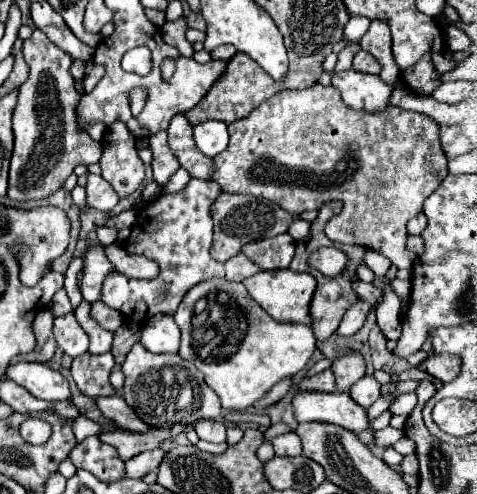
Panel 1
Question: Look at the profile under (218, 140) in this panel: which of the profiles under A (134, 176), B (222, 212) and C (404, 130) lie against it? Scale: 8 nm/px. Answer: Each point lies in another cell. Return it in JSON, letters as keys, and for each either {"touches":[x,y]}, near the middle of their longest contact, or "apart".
{"A":"apart","B":"apart","C":{"touches":[228,142]}}

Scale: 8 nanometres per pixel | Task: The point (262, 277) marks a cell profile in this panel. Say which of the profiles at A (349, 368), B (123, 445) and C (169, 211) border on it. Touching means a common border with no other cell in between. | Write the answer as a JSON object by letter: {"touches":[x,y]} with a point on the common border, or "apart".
{"A":"apart","B":"apart","C":{"touches":[250,275]}}

